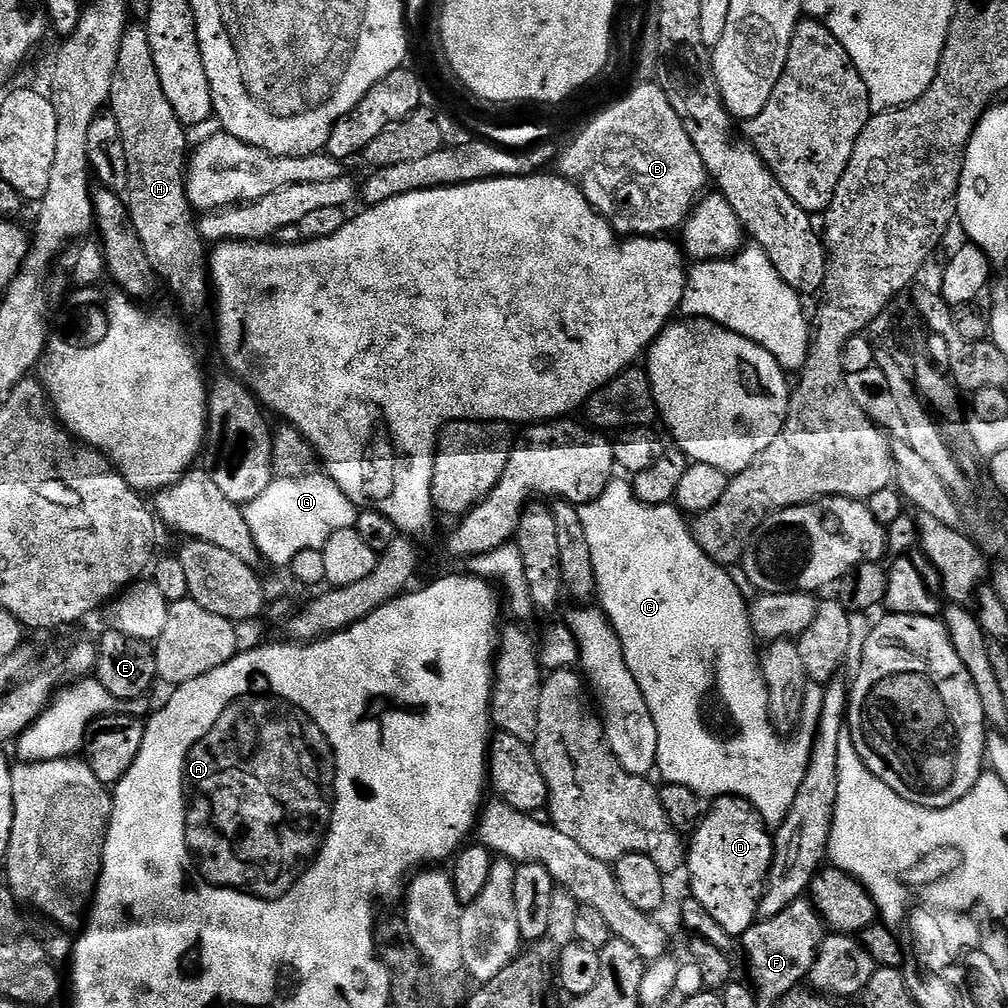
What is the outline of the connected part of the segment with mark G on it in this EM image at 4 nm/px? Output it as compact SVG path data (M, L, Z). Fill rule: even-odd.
M317 474L302 476L277 475L249 504L243 505L246 526L254 538L257 550L265 561L272 564L291 565L294 554L302 554L302 550L323 549L330 534L338 534L338 530L356 527L354 502L338 490L338 486L330 477Z

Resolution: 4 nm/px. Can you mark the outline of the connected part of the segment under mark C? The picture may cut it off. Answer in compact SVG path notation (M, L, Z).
M614 478L602 490L597 500L580 508L582 526L586 530L586 539L590 542L590 558L596 575L596 590L598 604L608 621L612 623L613 630L618 634L622 642L622 654L626 658L626 666L630 666L630 674L634 674L634 682L638 682L638 690L642 690L642 698L646 698L646 706L650 706L650 718L654 718L654 730L658 730L658 758L656 766L661 781L677 784L678 786L690 786L699 796L707 800L717 800L723 796L736 796L746 802L750 802L752 809L764 819L769 829L775 830L786 818L790 806L794 806L794 794L798 794L798 786L802 786L802 778L806 774L809 764L809 755L812 752L812 743L806 742L806 732L798 732L791 737L787 744L785 737L776 731L772 725L772 715L768 712L768 687L764 681L764 675L759 670L753 671L753 676L744 676L740 680L741 688L730 694L730 704L714 704L714 708L701 708L701 697L705 689L708 689L710 670L717 665L724 666L727 662L727 652L748 652L754 645L754 633L752 630L752 617L750 604L731 580L731 571L727 567L715 564L708 555L698 546L698 542L692 536L692 529L685 513L681 512L675 503L666 504L643 504L636 499L631 483L624 478Z

